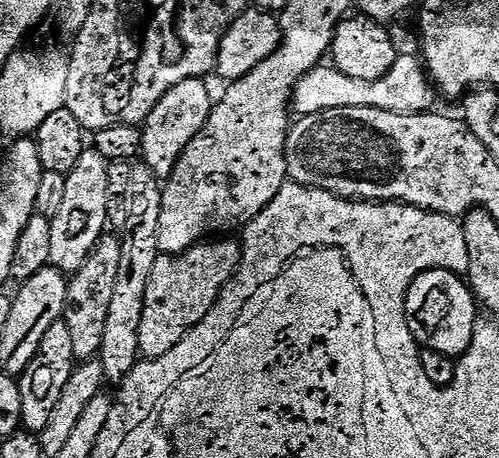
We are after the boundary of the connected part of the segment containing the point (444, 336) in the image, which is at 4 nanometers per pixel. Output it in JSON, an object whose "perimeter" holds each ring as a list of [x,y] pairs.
{"perimeter":[[[425,270],[413,279],[405,295],[405,319],[415,342],[456,359],[471,345],[477,324],[475,309],[477,302],[470,284],[460,274],[445,270]]]}

